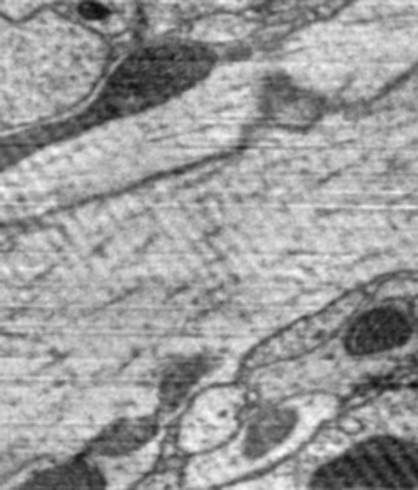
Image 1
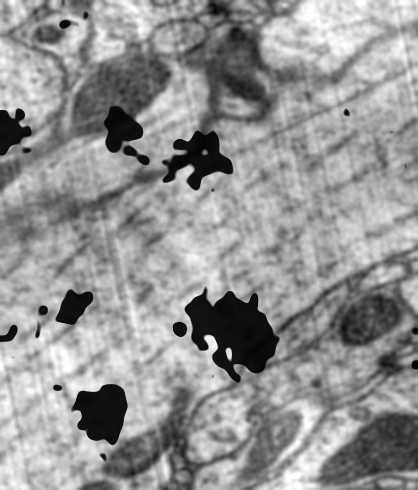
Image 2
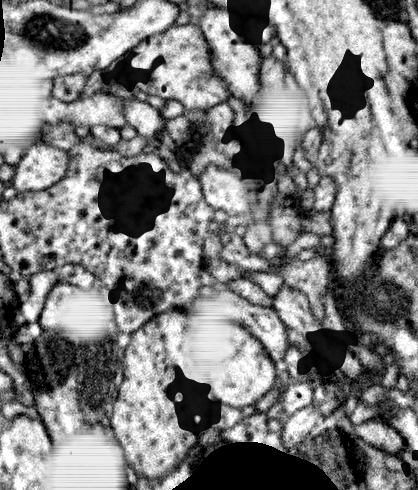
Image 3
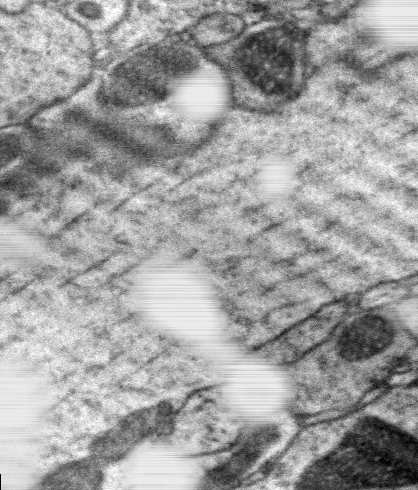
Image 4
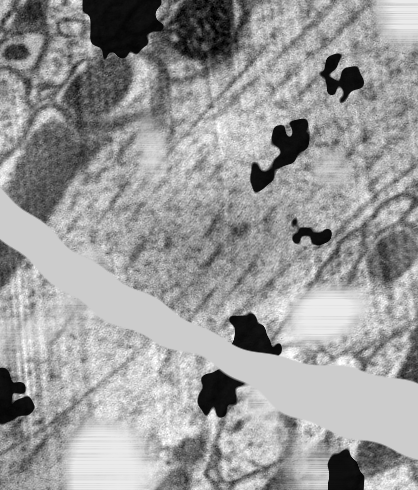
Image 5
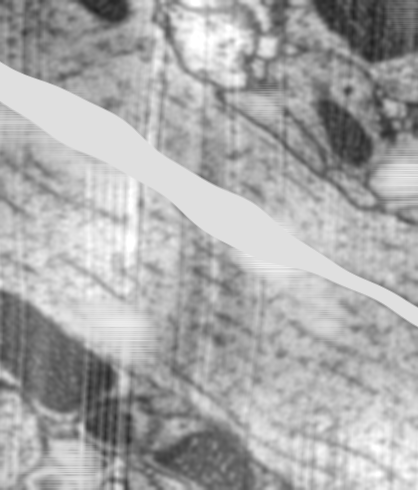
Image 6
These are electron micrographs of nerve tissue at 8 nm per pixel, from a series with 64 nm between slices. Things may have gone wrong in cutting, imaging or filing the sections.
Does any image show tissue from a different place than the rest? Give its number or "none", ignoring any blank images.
3

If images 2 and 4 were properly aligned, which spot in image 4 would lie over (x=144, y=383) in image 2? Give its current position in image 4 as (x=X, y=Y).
(x=140, y=367)

